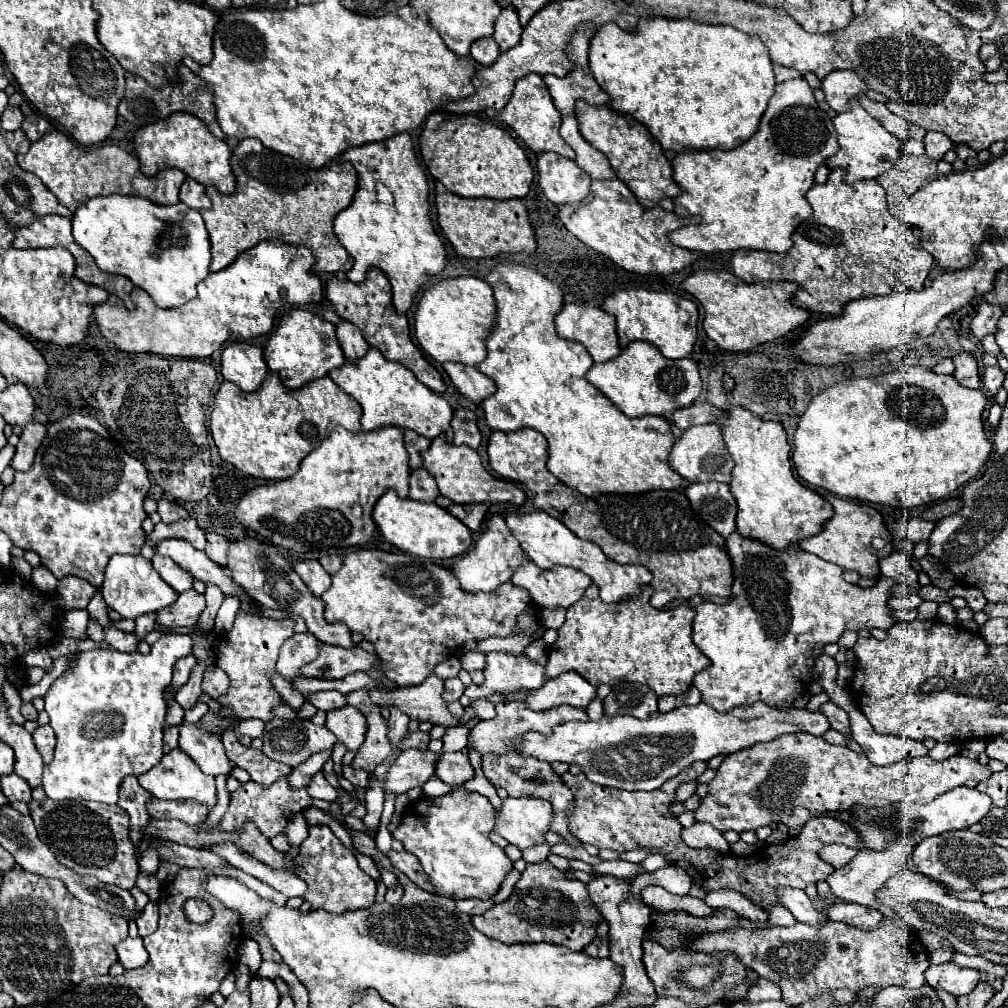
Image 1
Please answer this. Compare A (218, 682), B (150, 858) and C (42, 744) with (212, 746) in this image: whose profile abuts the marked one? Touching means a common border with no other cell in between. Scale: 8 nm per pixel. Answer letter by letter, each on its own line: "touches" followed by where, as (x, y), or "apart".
A: apart
B: apart
C: apart

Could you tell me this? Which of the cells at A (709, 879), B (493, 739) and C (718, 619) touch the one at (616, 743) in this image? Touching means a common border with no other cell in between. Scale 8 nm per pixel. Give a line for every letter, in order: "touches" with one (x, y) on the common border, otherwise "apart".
A: touches (639, 790)
B: touches (547, 734)
C: touches (739, 706)

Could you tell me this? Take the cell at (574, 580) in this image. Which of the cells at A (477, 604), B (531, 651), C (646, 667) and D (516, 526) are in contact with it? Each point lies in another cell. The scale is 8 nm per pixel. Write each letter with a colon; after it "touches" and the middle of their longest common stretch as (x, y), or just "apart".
A: touches (525, 589)
B: apart
C: touches (581, 596)
D: touches (561, 566)

